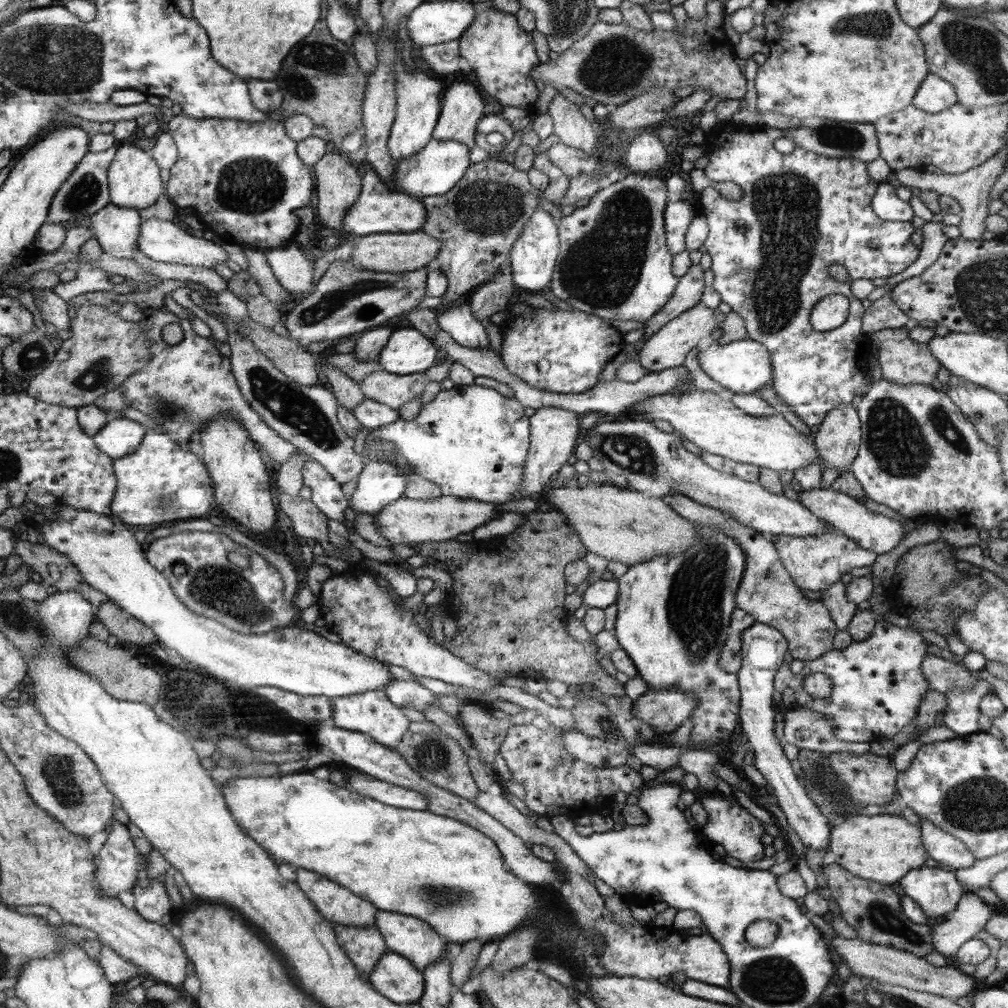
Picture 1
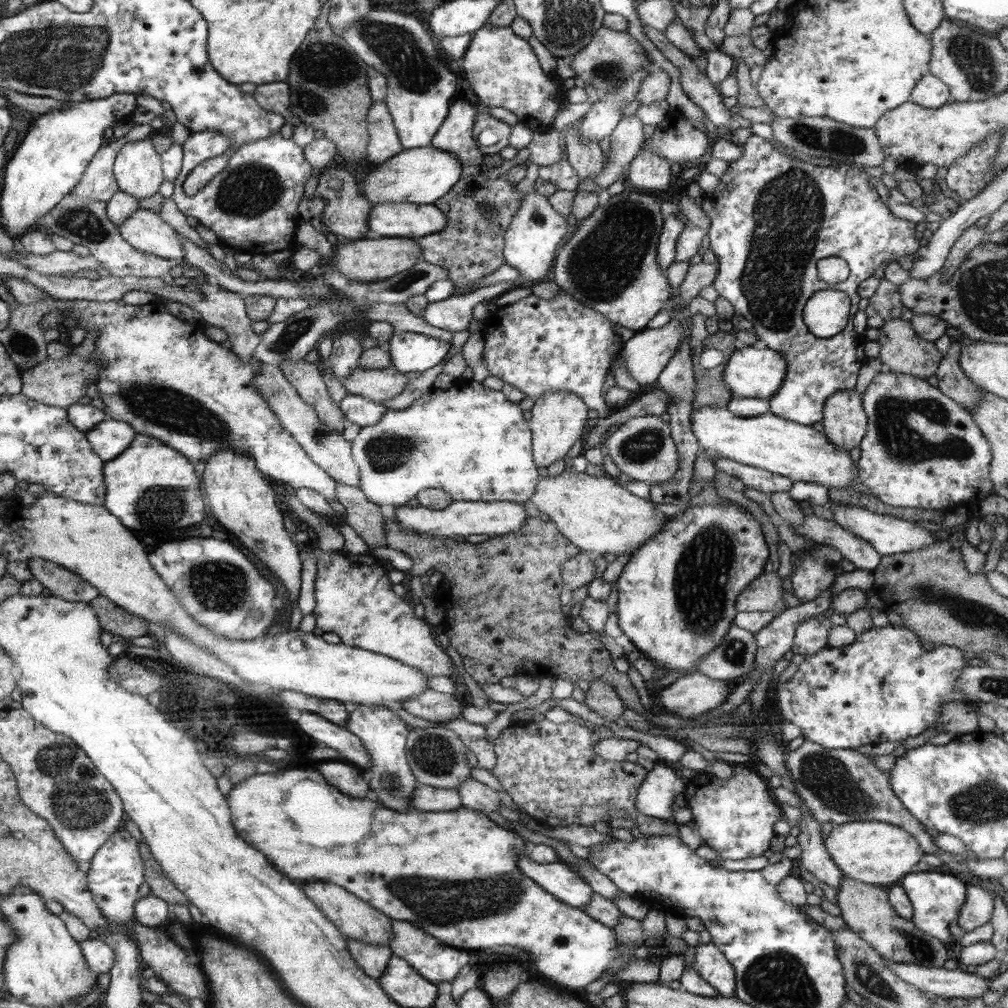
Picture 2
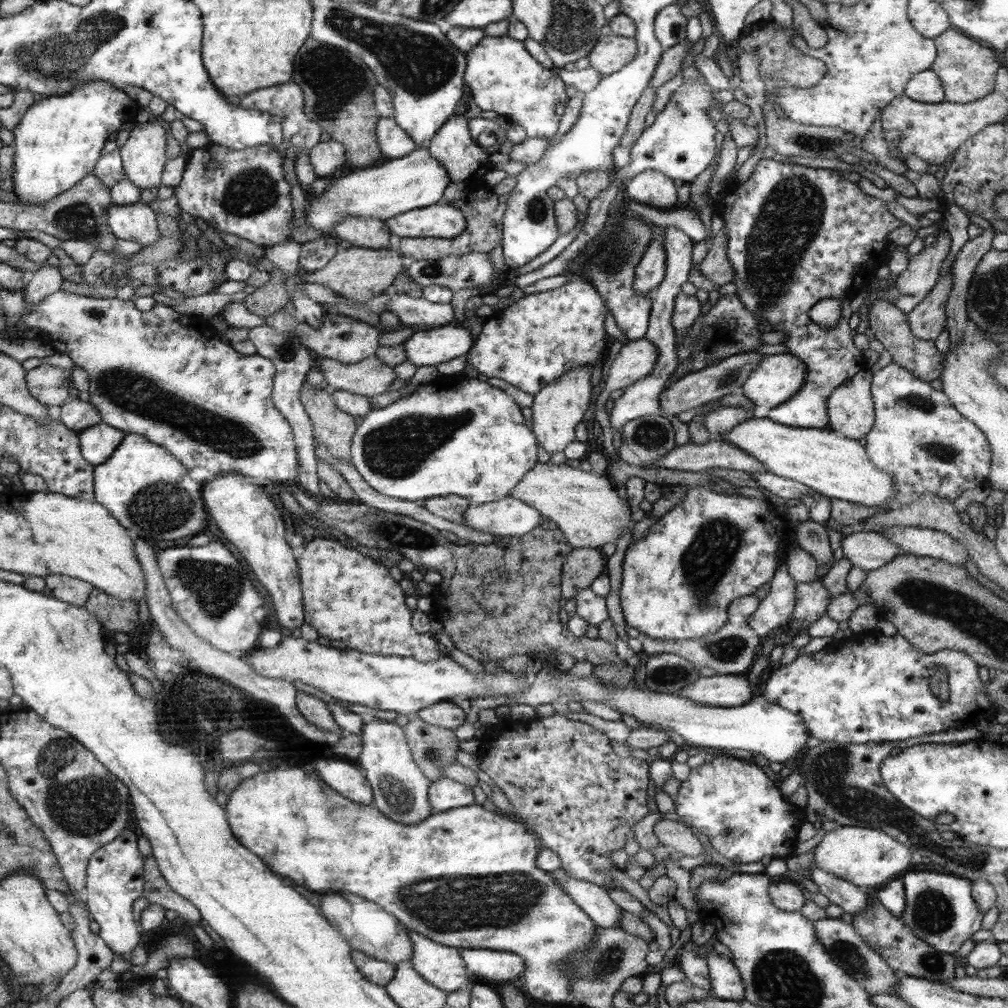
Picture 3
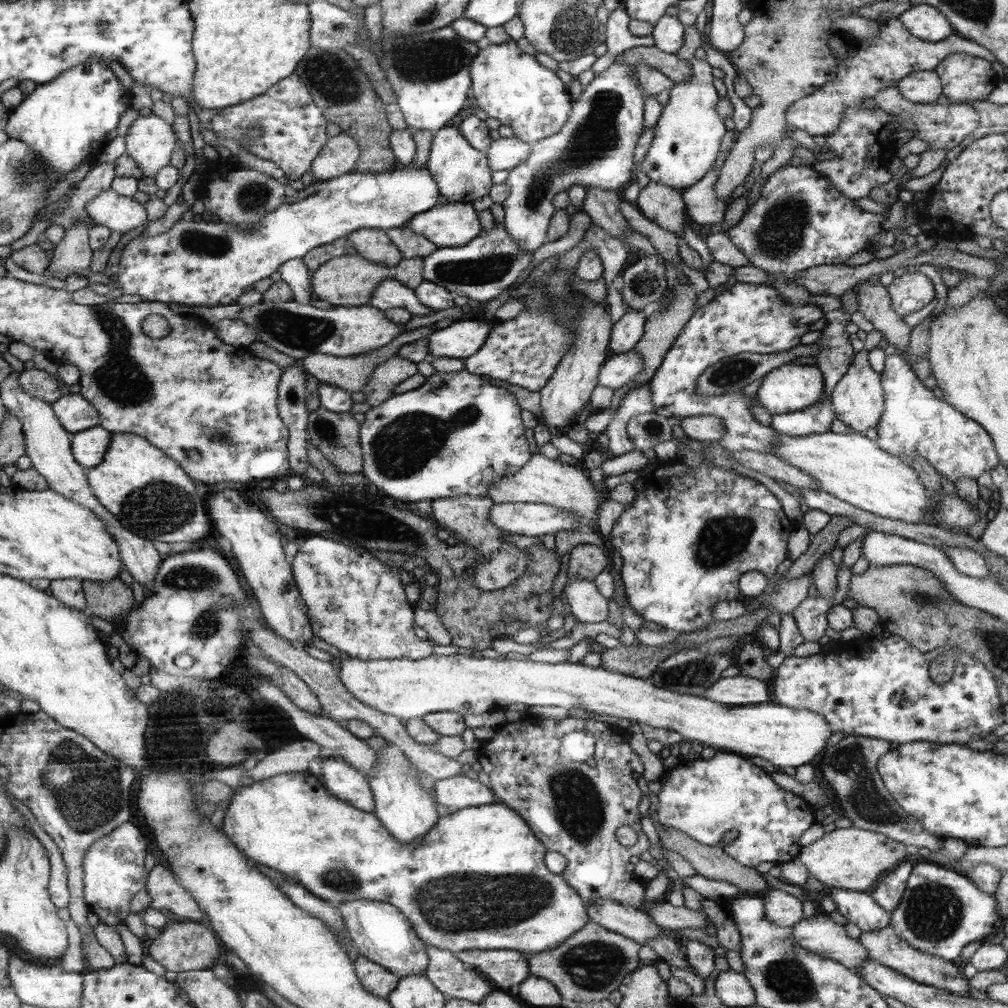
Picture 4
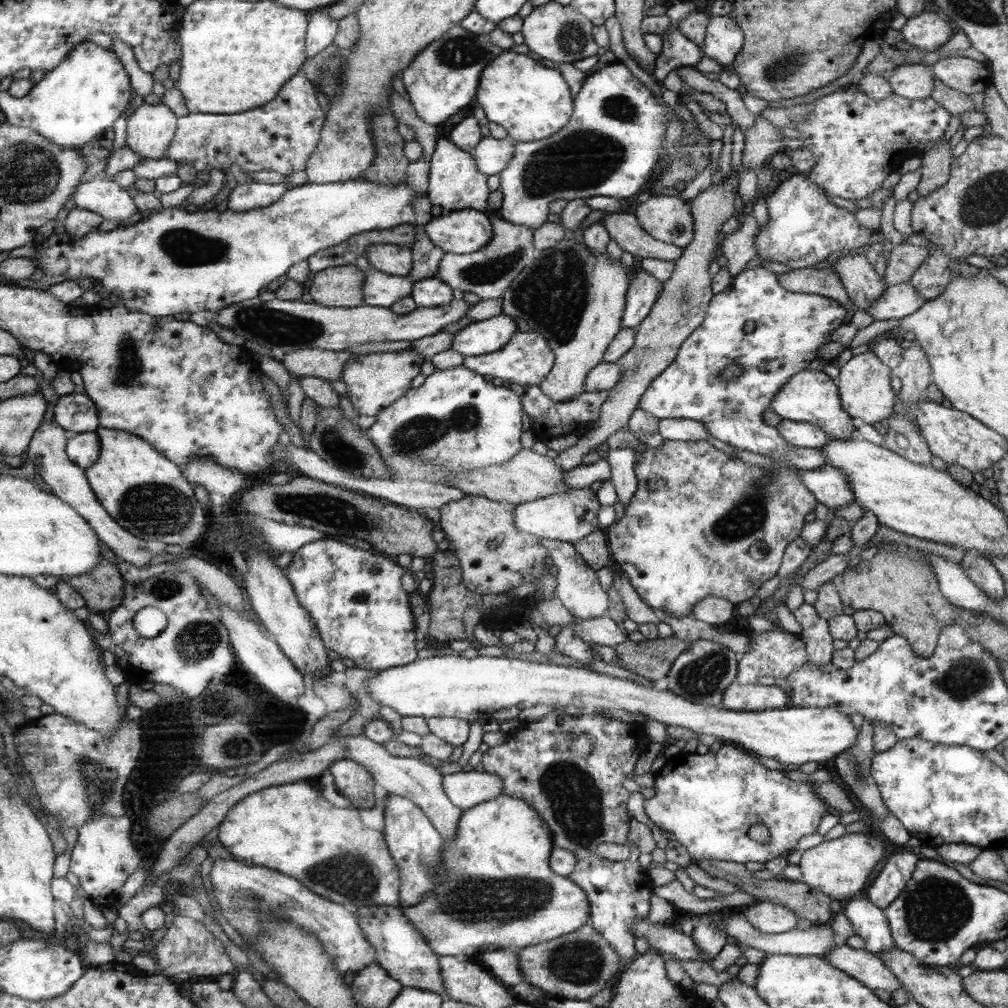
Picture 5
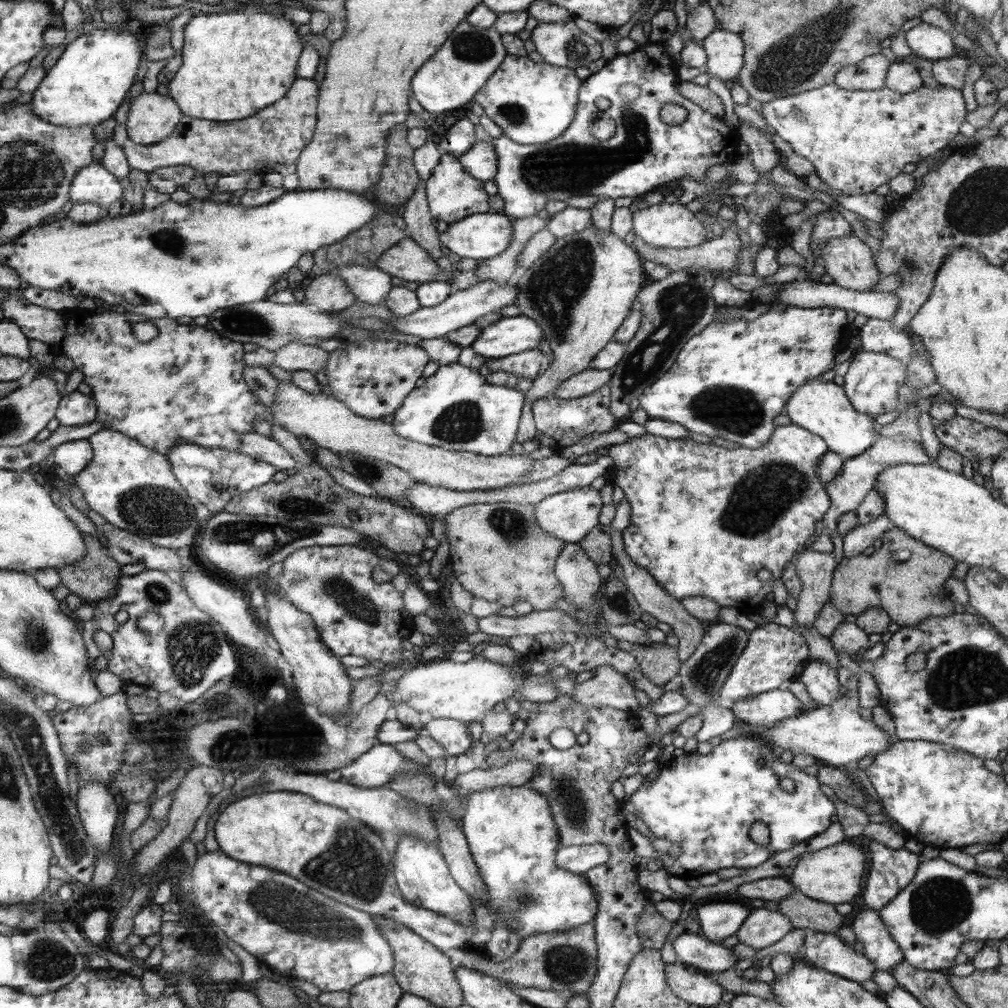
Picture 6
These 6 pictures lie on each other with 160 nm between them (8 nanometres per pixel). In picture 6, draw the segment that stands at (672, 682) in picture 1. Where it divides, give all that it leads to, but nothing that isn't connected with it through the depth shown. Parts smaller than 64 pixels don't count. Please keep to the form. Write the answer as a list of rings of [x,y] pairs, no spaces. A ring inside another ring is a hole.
[[[794,423],[775,428],[773,436],[762,448],[739,446],[736,449],[728,449],[714,445],[713,442],[700,443],[689,438],[670,439],[648,432],[646,435],[630,439],[628,442],[612,445],[609,455],[612,457],[613,463],[608,473],[631,502],[631,521],[622,531],[626,554],[640,568],[647,570],[653,579],[676,600],[688,597],[706,597],[715,600],[720,607],[734,606],[734,608],[740,608],[740,612],[744,612],[744,608],[746,608],[746,612],[748,612],[748,608],[752,608],[752,612],[760,610],[760,602],[772,590],[772,584],[774,584],[774,580],[778,580],[778,574],[784,573],[785,566],[789,565],[796,552],[800,552],[809,545],[813,534],[816,532],[816,522],[822,521],[830,508],[828,489],[826,489],[824,480],[817,473],[817,462],[828,452],[829,445],[821,435],[814,434],[813,431],[806,430]],[[762,568],[766,568],[768,574],[772,576],[772,580],[760,580],[756,576],[758,572],[748,572],[748,570],[762,570]]]

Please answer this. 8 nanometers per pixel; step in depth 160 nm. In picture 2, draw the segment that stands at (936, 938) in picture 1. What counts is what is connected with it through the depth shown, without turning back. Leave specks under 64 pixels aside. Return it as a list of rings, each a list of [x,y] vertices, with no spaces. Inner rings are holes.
[[[968,884],[966,902],[957,916],[957,924],[966,933],[991,921],[995,900],[979,885]]]

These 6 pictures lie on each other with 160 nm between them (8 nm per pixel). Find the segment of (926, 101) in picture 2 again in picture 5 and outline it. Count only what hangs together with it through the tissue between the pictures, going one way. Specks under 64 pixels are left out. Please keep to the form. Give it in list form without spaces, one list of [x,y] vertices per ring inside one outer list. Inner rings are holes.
[[[922,63],[897,66],[888,80],[894,94],[910,99],[930,97],[936,81],[930,67]]]

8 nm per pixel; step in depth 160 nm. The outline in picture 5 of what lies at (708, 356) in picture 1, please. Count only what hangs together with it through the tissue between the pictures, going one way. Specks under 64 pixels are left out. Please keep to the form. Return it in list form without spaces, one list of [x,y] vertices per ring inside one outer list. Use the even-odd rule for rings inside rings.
[[[806,369],[792,376],[773,398],[770,410],[774,410],[782,419],[816,424],[829,434],[830,439],[854,439],[859,434],[858,422],[842,408],[836,381],[823,370]]]

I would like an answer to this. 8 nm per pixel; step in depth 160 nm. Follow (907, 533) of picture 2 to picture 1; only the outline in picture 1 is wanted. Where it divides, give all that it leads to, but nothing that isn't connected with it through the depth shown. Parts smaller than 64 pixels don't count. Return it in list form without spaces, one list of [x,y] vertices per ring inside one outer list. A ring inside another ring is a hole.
[[[828,487],[803,490],[799,496],[799,502],[812,514],[815,514],[820,520],[825,520],[828,525],[832,525],[842,531],[862,548],[873,550],[876,554],[890,552],[898,546],[898,543],[906,534],[905,528],[897,520],[876,514],[868,510],[863,504],[860,504],[855,498]]]

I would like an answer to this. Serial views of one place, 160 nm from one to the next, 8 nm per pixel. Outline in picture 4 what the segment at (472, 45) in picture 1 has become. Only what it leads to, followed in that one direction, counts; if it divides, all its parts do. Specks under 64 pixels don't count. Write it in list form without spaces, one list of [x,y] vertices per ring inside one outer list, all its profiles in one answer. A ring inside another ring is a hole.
[[[510,39],[504,44],[491,44],[473,58],[470,68],[473,81],[470,96],[476,99],[478,106],[492,118],[500,120],[502,125],[508,125],[514,131],[514,137],[526,142],[528,145],[554,137],[560,133],[569,121],[570,113],[573,112],[572,98],[564,86],[564,82],[556,76],[556,73],[544,68],[536,57],[522,52],[515,40]]]

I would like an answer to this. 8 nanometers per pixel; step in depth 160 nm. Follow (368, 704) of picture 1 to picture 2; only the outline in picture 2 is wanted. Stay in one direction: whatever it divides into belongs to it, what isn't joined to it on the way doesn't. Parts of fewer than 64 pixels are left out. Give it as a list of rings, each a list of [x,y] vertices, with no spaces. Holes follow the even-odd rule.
[[[355,705],[349,709],[349,715],[345,726],[353,734],[357,734],[368,750],[370,758],[370,769],[366,771],[372,772],[369,788],[376,792],[377,801],[384,806],[393,808],[397,811],[408,812],[413,808],[412,796],[416,790],[416,775],[412,771],[408,756],[408,736],[409,726],[406,722],[398,717],[393,708],[382,705]]]

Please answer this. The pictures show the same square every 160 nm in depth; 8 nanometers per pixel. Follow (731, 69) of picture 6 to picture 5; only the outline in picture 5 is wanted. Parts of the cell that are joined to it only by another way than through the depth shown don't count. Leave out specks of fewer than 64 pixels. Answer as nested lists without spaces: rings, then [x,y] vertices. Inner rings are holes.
[[[713,15],[701,50],[724,68],[730,68],[745,44],[745,33],[730,15]]]

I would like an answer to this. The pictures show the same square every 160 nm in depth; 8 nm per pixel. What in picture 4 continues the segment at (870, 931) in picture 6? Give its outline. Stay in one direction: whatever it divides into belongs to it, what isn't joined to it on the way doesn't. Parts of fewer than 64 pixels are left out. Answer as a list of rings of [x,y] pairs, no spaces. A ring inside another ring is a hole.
[[[830,887],[830,897],[836,905],[836,910],[845,916],[848,922],[859,926],[862,932],[872,932],[886,928],[891,924],[891,912],[884,910],[865,891],[855,891]]]

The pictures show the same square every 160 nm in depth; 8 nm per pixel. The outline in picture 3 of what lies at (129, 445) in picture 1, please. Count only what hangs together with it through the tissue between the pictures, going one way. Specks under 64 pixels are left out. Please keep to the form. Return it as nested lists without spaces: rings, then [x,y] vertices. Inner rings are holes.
[[[108,423],[92,426],[79,433],[81,453],[94,466],[103,465],[125,438],[125,431]]]

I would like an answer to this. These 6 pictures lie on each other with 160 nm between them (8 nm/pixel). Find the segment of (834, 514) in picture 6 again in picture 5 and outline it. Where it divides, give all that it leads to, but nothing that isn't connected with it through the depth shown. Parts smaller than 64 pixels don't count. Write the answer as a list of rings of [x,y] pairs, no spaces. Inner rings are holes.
[[[824,464],[814,470],[800,471],[801,480],[817,502],[836,510],[853,502],[852,491],[843,470]]]

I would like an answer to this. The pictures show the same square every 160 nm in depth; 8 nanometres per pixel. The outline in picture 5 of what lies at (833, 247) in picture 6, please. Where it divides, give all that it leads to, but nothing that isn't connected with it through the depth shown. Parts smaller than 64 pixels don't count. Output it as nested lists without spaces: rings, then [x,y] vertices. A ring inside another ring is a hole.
[[[850,253],[836,257],[834,272],[838,274],[845,293],[859,310],[866,310],[871,302],[879,300],[887,284],[868,263],[865,254]]]

